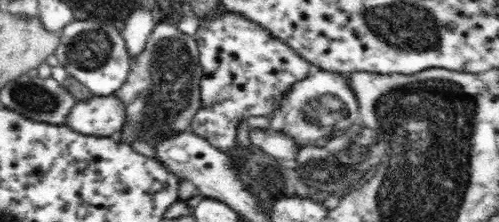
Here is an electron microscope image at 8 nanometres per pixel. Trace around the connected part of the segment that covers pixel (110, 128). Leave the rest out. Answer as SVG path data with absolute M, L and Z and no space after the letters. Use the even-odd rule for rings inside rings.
M115 96L78 101L65 116L65 125L88 136L116 137L125 121L124 105Z

